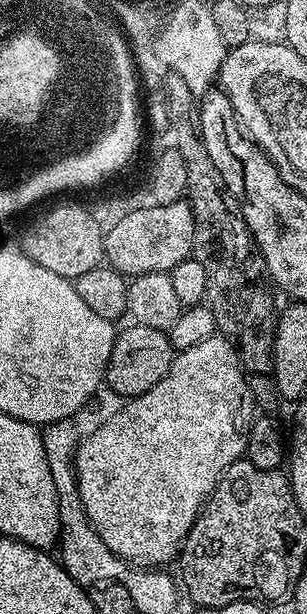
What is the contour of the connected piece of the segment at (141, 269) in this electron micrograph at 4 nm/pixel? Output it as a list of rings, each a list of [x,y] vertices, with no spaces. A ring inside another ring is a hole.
[[[176,200],[160,207],[131,208],[112,231],[103,234],[105,260],[122,276],[170,272],[187,260],[194,244],[194,212],[189,202]]]

